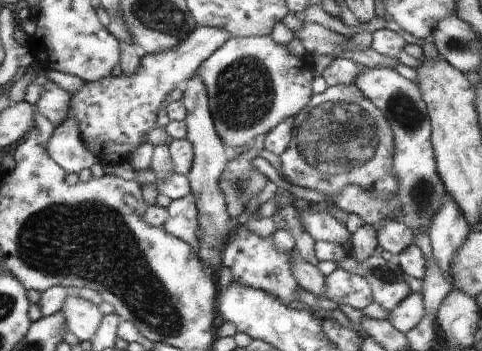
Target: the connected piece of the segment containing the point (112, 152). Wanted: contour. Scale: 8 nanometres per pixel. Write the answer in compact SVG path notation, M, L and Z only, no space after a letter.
M196 25L173 50L159 54L143 53L135 74L122 72L120 76L109 74L95 82L83 82L82 87L71 95L65 120L77 120L81 142L95 155L97 162L113 165L128 162L131 152L147 143L147 132L158 124L159 110L171 91L179 82L195 75L199 66L231 37L225 29Z

